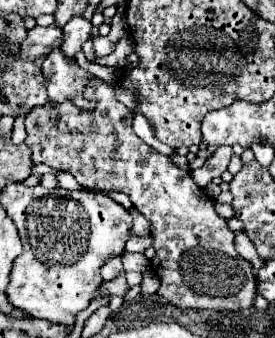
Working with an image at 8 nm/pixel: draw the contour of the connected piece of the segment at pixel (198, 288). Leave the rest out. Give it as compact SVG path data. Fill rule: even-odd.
M100 78L90 80L84 96L98 104L96 110L80 114L68 102L48 102L30 110L26 144L32 150L32 162L70 172L88 190L116 190L132 200L134 208L150 220L156 250L150 268L162 280L158 294L168 302L178 308L250 308L256 298L256 274L236 252L234 232L216 214L214 200L204 194L190 172L180 170L132 132L132 112L116 100L110 84Z

